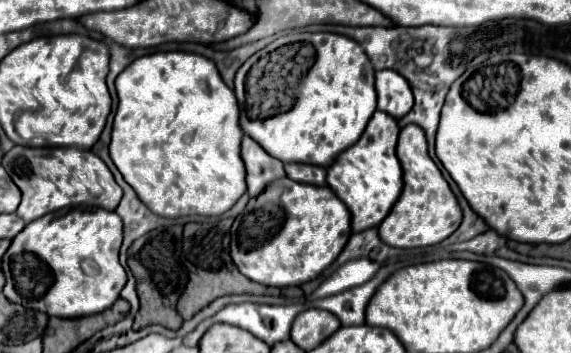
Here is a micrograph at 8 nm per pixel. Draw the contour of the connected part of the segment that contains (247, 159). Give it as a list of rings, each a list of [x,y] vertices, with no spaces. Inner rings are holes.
[[[244,136],[242,140],[242,160],[246,166],[246,184],[250,196],[258,196],[272,180],[284,176],[284,164],[272,158],[250,136]]]

